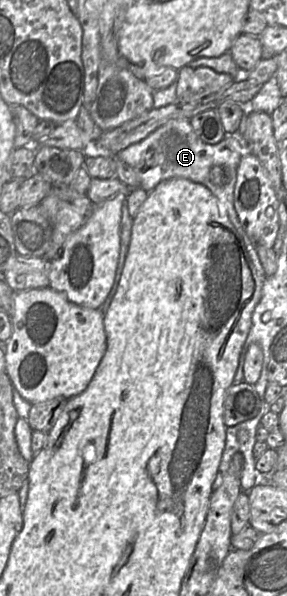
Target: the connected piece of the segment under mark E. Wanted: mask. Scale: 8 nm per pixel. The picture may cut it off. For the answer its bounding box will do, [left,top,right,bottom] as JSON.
[117,118,247,236]

